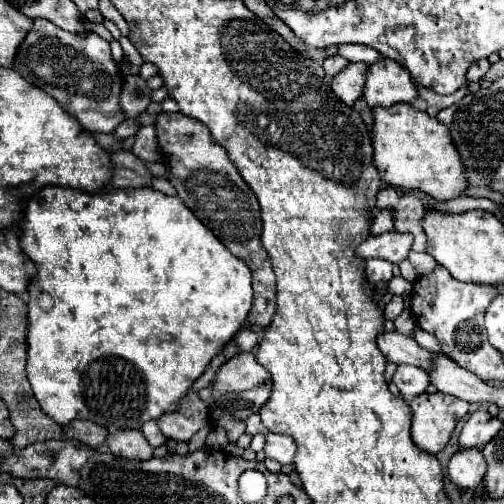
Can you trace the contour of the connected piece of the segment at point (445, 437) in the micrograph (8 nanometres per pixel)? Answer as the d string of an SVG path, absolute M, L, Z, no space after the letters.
M424 392L412 398L410 408L414 444L424 452L436 454L448 444L456 422L468 414L470 404L440 392Z

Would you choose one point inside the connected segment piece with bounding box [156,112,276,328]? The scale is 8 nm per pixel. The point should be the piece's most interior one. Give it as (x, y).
(207, 182)

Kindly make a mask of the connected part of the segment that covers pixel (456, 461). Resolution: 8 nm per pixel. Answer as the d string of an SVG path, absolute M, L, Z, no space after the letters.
M468 448L468 450L458 450L448 464L448 478L454 486L462 490L476 488L486 472L486 462L482 456L482 450L478 448Z

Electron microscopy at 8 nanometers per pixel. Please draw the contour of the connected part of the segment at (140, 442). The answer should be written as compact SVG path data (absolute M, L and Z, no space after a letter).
M118 430L114 434L108 434L106 446L114 456L136 460L152 458L152 446L148 444L140 430Z

